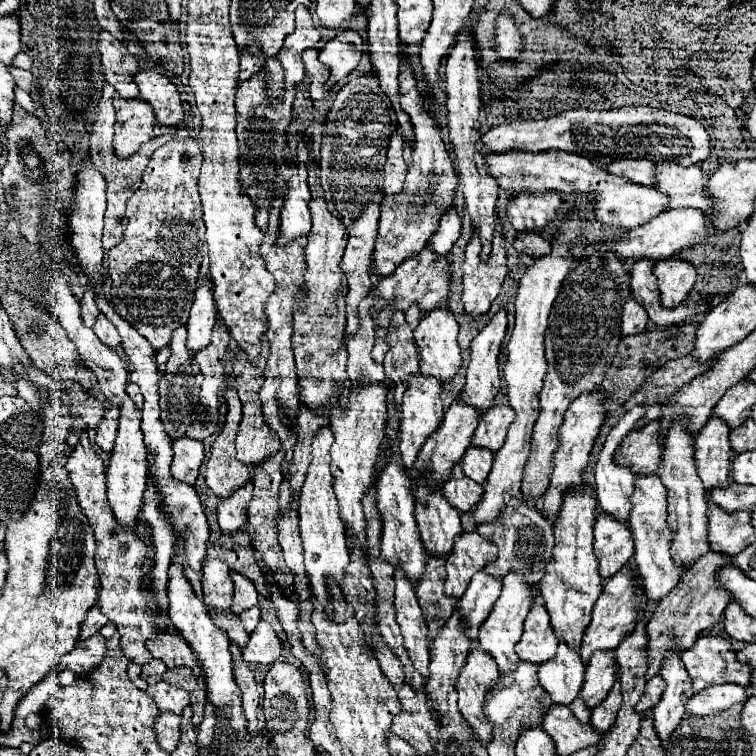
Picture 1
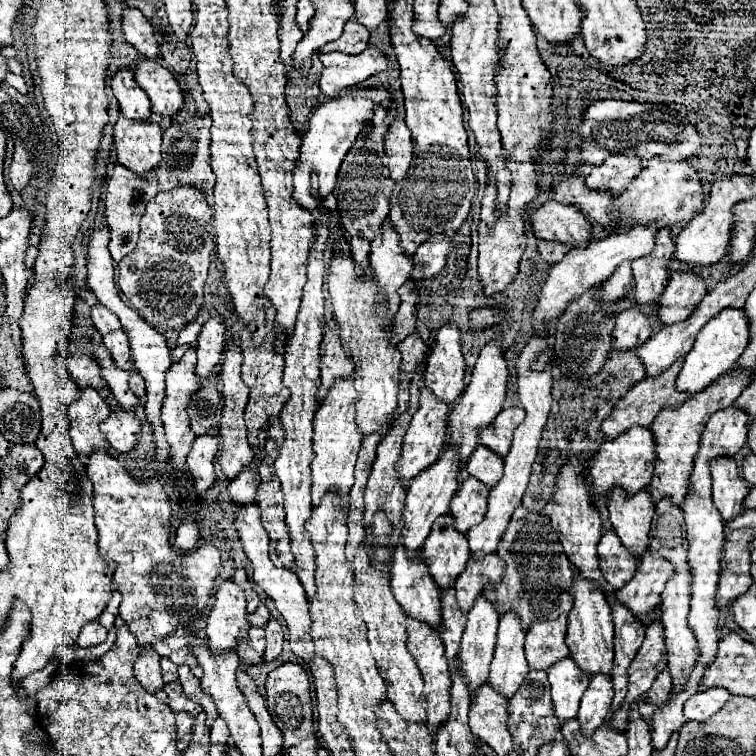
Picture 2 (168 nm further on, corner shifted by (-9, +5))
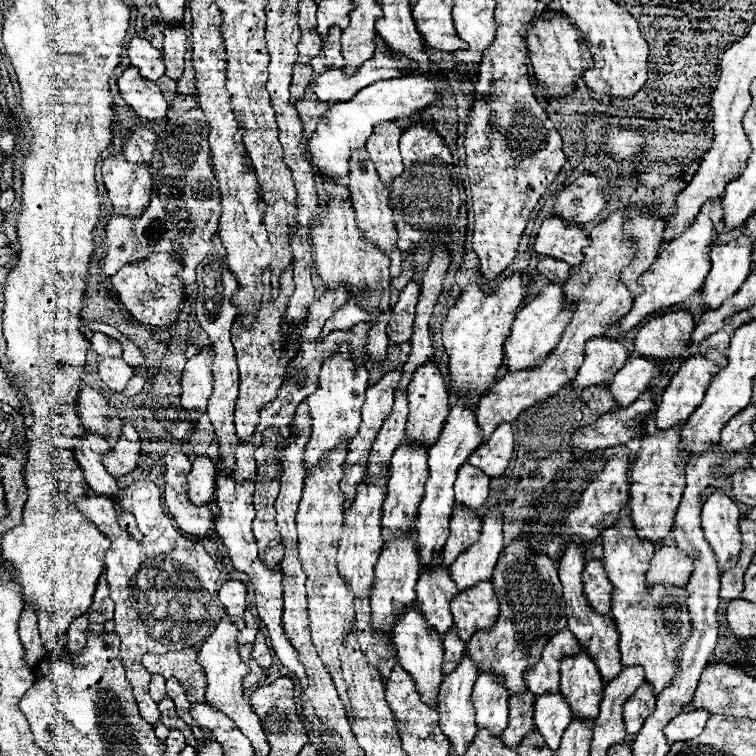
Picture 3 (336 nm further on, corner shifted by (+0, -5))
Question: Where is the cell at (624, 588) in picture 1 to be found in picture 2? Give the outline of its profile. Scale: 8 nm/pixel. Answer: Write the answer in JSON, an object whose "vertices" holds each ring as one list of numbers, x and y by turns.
{"vertices":[[646,552,638,562,638,570,632,580,616,590,614,598,624,604,636,618,648,614,658,606,664,584,672,574,674,570,664,558]]}

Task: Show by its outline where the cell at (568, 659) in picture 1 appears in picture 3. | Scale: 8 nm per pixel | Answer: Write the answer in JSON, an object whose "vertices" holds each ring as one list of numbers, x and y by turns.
{"vertices":[[559,692,537,696,535,726,551,750,559,748,561,736,563,736,565,728,571,724,571,720,573,720,573,712]]}

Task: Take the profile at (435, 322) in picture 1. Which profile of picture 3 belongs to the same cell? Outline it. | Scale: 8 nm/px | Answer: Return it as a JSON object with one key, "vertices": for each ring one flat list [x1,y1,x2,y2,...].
{"vertices":[[427,362,417,368,407,388,407,398,409,398,409,420,405,428,405,442,425,444,429,448,439,438,439,432,443,430,445,418,449,414,449,392,435,362]]}

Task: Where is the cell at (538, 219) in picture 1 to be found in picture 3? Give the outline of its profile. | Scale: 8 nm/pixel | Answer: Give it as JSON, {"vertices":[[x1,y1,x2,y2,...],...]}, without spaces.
{"vertices":[[551,216,543,222,537,234,535,250,541,256,551,256,567,262,571,268,577,268,583,260,581,250,587,244,591,244,591,240,583,228,565,226,559,216]]}

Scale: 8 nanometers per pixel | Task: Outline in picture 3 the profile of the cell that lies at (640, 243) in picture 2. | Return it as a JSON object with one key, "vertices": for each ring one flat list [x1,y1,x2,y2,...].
{"vertices":[[549,284,541,290,539,296,535,296,527,306,523,306,517,312,515,322,511,324,509,336,503,344,503,354,505,354,505,366,511,372,517,370,531,370,535,366,539,366,545,356,549,352,555,350,555,346,561,340,561,334,565,330,565,326,569,324,571,316,573,316,575,304,567,304,565,296,563,296,563,286,561,284]]}

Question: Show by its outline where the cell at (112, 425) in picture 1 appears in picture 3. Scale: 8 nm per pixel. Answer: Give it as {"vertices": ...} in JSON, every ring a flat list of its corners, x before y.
{"vertices":[[125,424,115,448,103,456,103,464,105,464,107,472,111,472,111,476,119,478,119,476,125,476,137,468,139,454,141,454,139,434,133,426]]}

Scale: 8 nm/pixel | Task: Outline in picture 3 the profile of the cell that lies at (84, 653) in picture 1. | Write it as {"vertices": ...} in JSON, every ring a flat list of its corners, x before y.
{"vertices":[[87,614,75,618,67,630,67,650,69,652,77,652,85,646,85,640,87,640,87,626,89,626,89,620,87,620]]}

